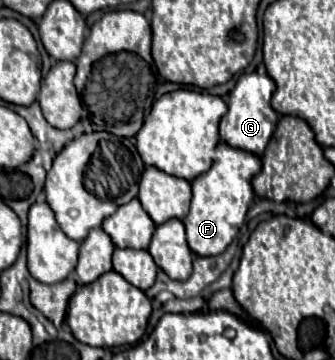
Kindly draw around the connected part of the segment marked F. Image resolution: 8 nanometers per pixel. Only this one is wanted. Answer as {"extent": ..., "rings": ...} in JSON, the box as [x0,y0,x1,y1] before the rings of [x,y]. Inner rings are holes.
{"extent":[183,143,261,255],"rings":[[[227,143],[217,145],[217,157],[211,169],[191,181],[193,199],[191,211],[183,219],[187,229],[187,243],[197,255],[221,255],[245,223],[247,209],[253,201],[251,179],[261,171],[261,159],[249,151],[235,149]]]}

